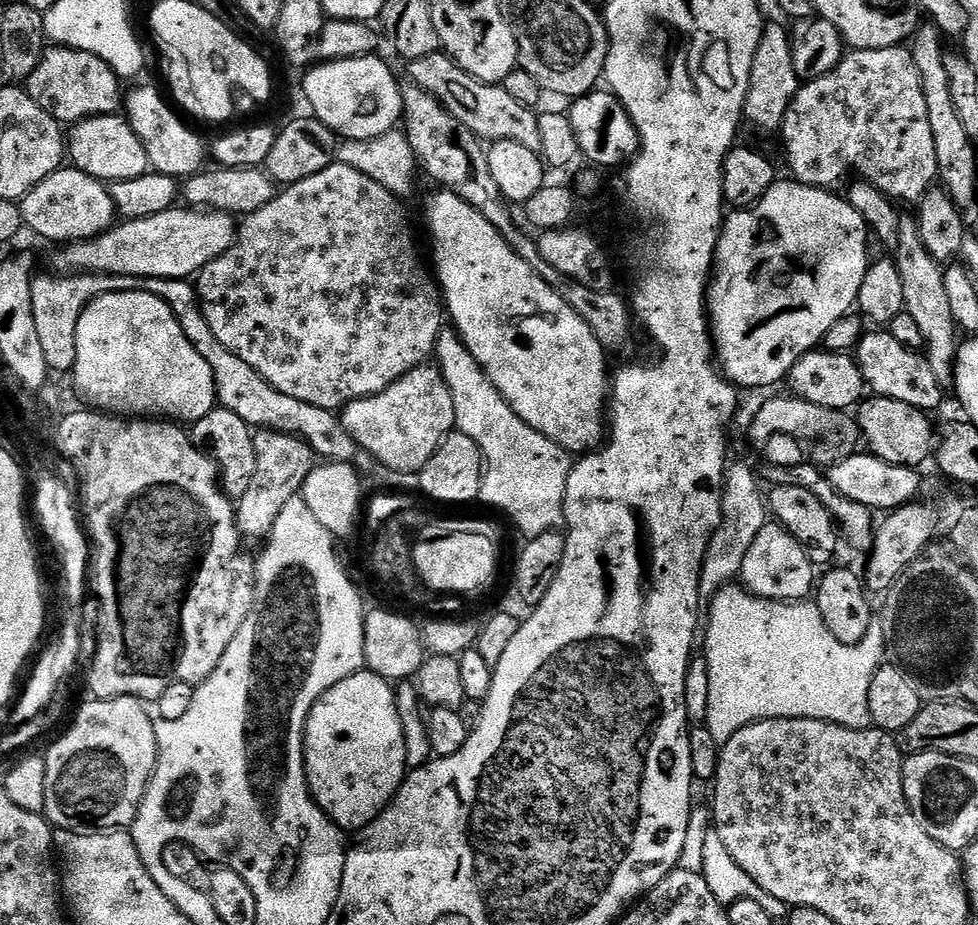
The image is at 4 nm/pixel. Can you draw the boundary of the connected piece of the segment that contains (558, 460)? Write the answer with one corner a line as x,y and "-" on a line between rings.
441,328
434,360
442,378
446,378
446,386
450,386
450,398
454,398
456,428
474,438
484,459
480,500
505,512
516,523
521,537
531,538
557,531
564,524
566,482
570,478
573,457
550,438
538,434
538,430
526,426
526,422
514,414
455,328

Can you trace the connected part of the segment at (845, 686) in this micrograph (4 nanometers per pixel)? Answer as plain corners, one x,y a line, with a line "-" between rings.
729,586
721,589
719,593
710,601
710,607
706,612
705,644
702,649
703,659
708,661
710,670
710,706
708,707
708,719
706,726
714,738
722,746
742,726
753,724
756,720
773,720
774,718
814,718
815,720
825,720
831,724
841,724
847,728
867,728
872,724
870,718
870,682
874,682
874,674
881,668
886,660
886,649
884,646
884,626
883,623
873,622
866,638
854,646
846,646
846,642
838,642
830,630
822,622
822,614
818,610
815,602
797,602
795,604
783,604
777,600
763,600
757,596
751,596
740,586

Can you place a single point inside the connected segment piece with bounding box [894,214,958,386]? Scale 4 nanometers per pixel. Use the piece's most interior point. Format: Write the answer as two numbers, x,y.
923,287

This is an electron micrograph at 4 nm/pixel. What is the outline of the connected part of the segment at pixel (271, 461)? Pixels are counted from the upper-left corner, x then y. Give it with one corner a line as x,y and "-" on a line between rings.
260,430
252,437
254,442
254,458
256,473
254,482
250,482
250,490
238,498
236,504
236,524
240,527
240,535
245,541
267,541
274,530
274,522
278,522
278,514
286,506
286,502
297,499
301,495
306,478
314,467
314,453
311,446
298,436

